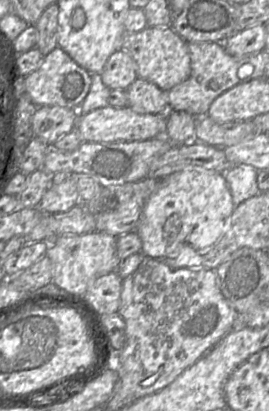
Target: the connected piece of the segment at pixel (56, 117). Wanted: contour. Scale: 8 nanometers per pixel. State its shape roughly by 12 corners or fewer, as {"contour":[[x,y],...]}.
{"contour":[[39,106],[33,137],[53,145],[75,129],[78,109]]}

